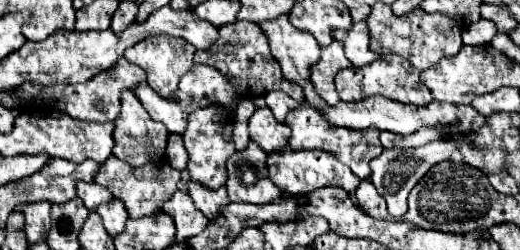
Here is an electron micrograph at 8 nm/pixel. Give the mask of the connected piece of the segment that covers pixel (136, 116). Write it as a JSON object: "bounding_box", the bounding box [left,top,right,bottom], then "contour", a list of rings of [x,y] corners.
{"bounding_box":[113,89,169,167],"contour":[[[125,89],[125,93],[121,93],[121,113],[117,117],[117,121],[113,121],[115,129],[113,129],[113,155],[123,159],[125,163],[133,165],[133,167],[141,167],[153,161],[161,161],[165,157],[165,145],[167,145],[167,137],[169,131],[165,129],[165,125],[151,121],[151,117],[145,113],[143,105],[137,101],[137,97]]]}

